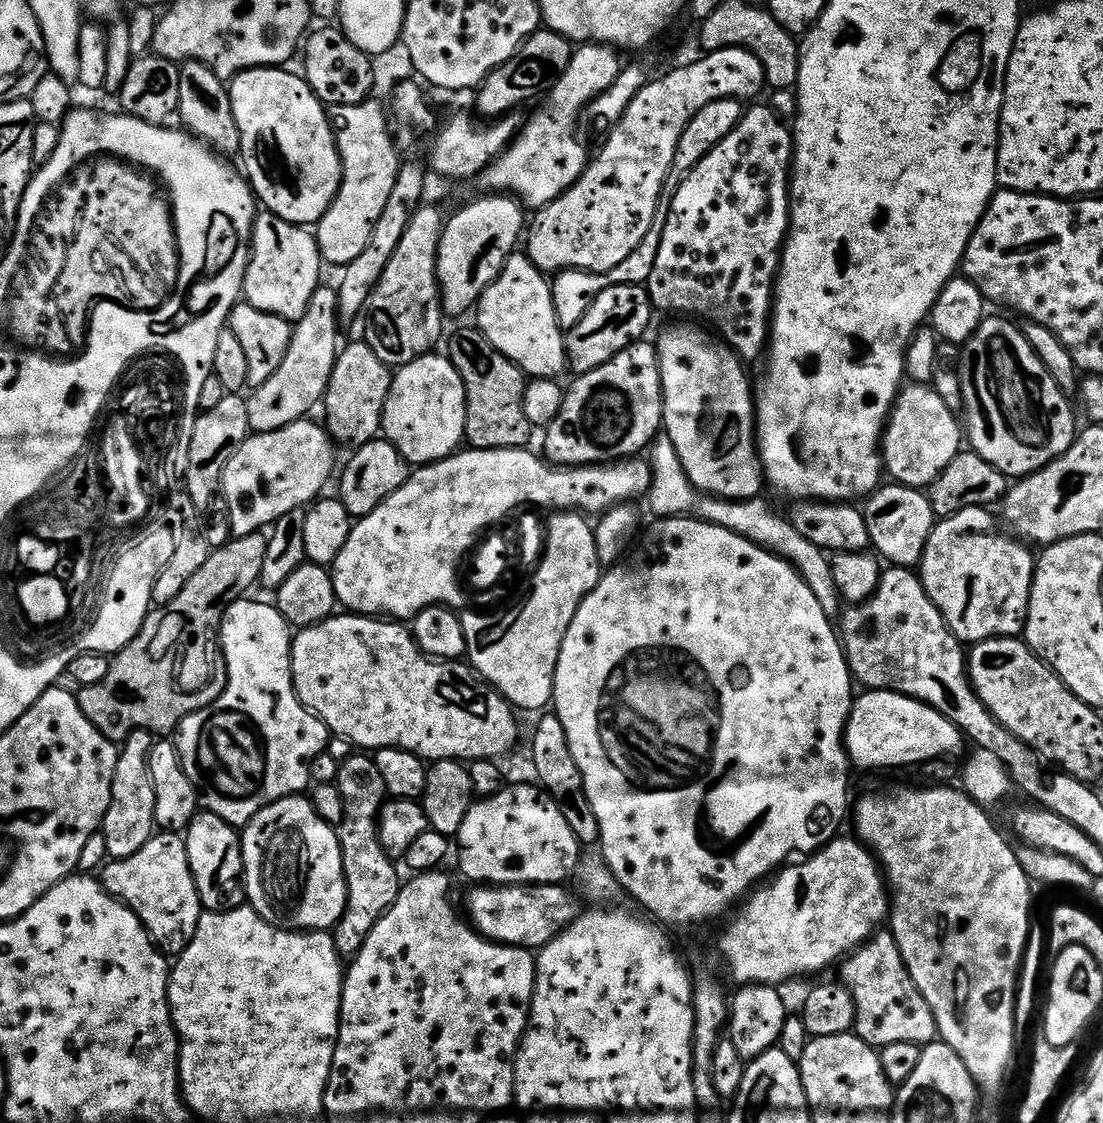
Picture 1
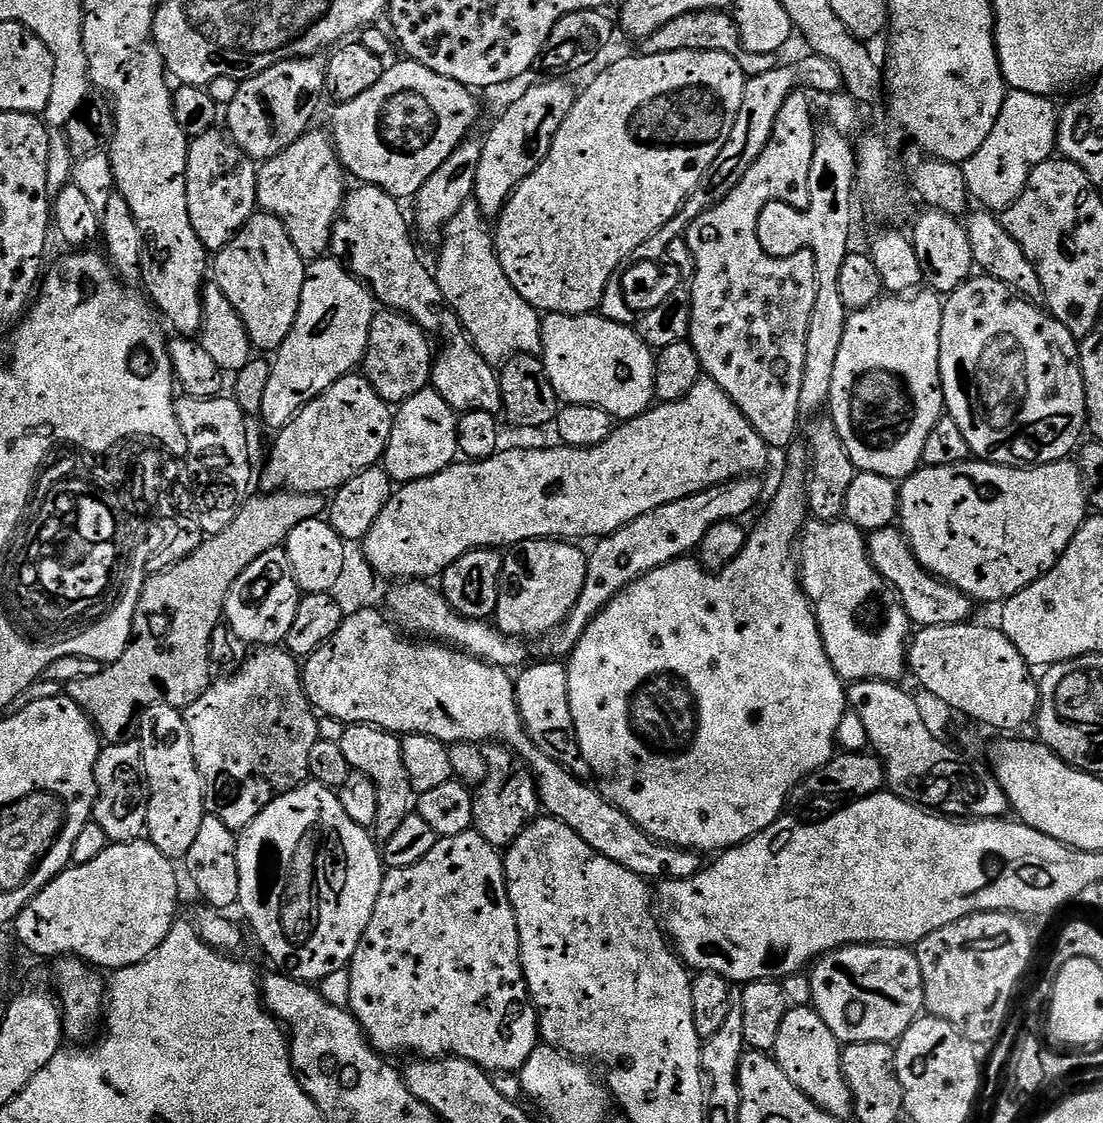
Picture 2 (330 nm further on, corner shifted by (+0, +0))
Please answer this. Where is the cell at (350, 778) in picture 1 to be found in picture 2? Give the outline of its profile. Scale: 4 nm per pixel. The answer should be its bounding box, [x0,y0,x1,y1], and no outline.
[339,724,414,842]

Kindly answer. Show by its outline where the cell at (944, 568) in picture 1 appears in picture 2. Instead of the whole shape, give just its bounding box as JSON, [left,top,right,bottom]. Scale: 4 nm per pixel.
[867,527,974,628]

